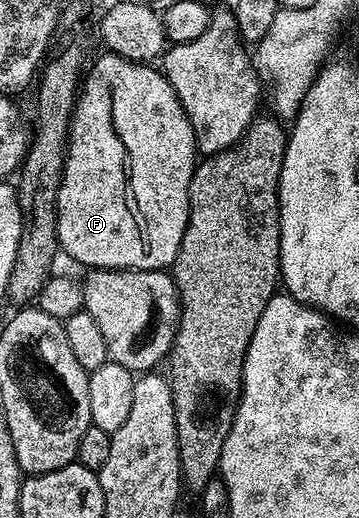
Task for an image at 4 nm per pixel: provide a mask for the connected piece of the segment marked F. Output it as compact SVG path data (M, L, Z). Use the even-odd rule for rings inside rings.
M105 54L94 65L89 65L88 71L85 73L84 79L80 84L78 99L74 106L74 118L70 121L70 138L66 150L66 165L62 171L62 181L60 182L60 194L58 195L58 242L63 253L67 252L72 259L78 264L87 264L90 270L166 270L171 267L176 258L176 254L180 250L180 242L184 238L184 230L188 226L188 214L190 213L190 203L188 202L188 190L192 182L192 174L196 167L196 161L199 159L200 153L198 144L194 141L194 131L192 130L192 122L188 122L188 114L184 110L184 106L180 102L180 98L176 94L176 90L172 90L172 86L168 82L168 78L161 71L158 72L146 62L135 62L133 60L125 60L123 56L115 56L113 54Z

